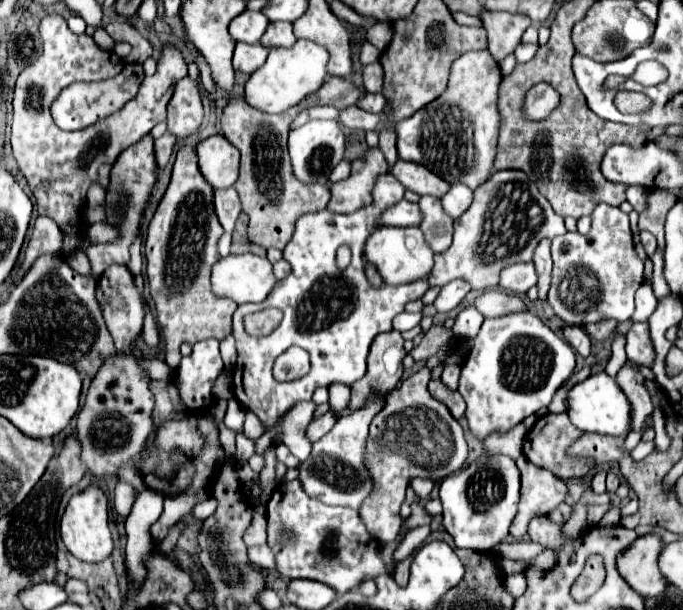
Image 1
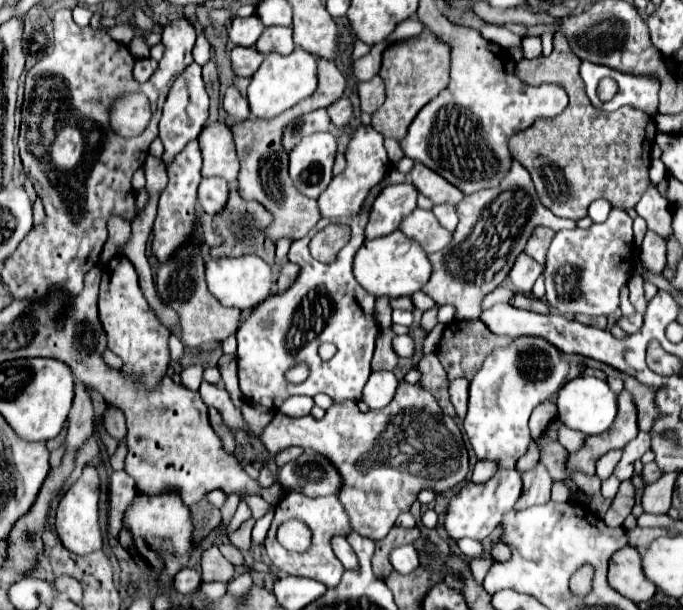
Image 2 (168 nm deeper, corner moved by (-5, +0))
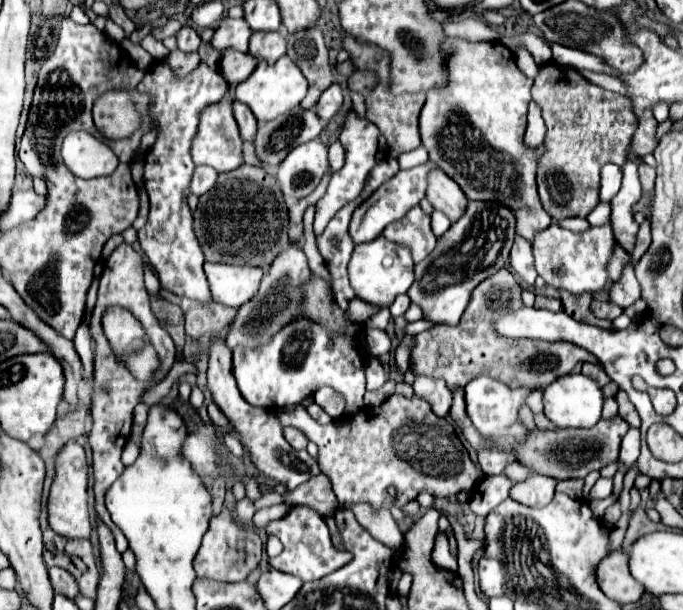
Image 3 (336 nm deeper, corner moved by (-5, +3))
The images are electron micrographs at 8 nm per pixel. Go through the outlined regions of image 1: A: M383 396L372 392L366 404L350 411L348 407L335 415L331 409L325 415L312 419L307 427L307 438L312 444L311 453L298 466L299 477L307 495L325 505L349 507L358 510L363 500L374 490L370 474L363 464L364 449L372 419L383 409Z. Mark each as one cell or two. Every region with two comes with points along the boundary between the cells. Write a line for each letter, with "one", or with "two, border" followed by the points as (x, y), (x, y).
A: two, border (352, 412), (342, 416), (312, 445)

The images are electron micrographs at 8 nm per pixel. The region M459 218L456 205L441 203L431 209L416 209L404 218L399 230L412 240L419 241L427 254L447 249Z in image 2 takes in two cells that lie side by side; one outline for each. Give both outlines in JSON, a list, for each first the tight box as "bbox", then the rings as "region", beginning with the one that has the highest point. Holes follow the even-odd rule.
[{"bbox":[432,203,459,231],"region":[[[441,203],[432,207],[436,220],[445,228],[451,231],[458,226],[459,218],[456,205]]]},{"bbox":[399,209,453,254],"region":[[[416,209],[404,218],[399,230],[412,240],[419,241],[427,254],[447,249],[453,239],[453,231],[445,229],[434,216],[431,209]]]}]

